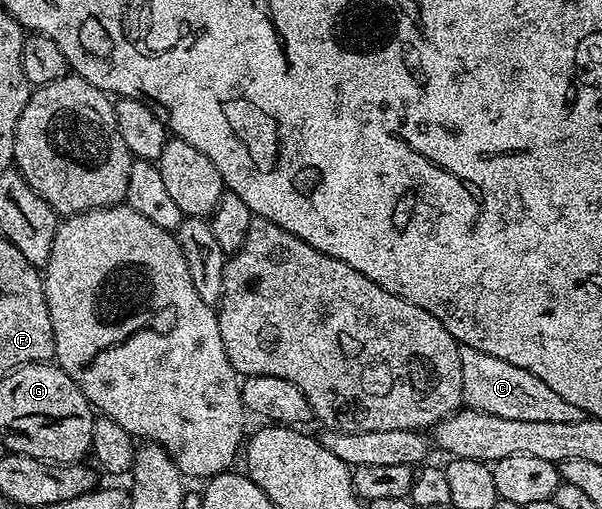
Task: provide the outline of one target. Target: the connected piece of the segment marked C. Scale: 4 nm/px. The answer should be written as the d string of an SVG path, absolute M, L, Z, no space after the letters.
M462 346L461 355L461 381L462 397L464 404L479 413L498 415L503 419L532 420L533 422L543 422L543 417L559 417L559 413L567 413L575 422L575 409L573 403L559 405L561 395L553 391L551 387L543 389L543 383L539 385L541 379L531 381L531 374L519 367L514 367L511 363L506 363L496 356L485 355L483 351L476 348Z

